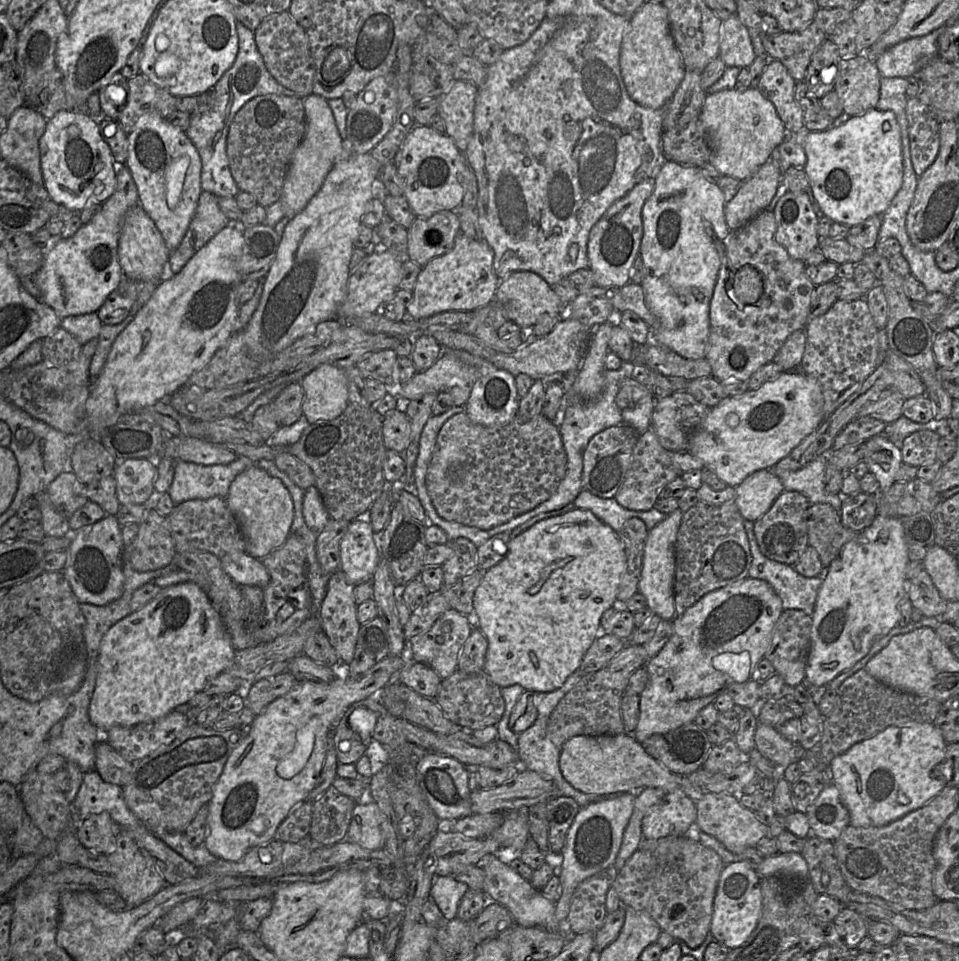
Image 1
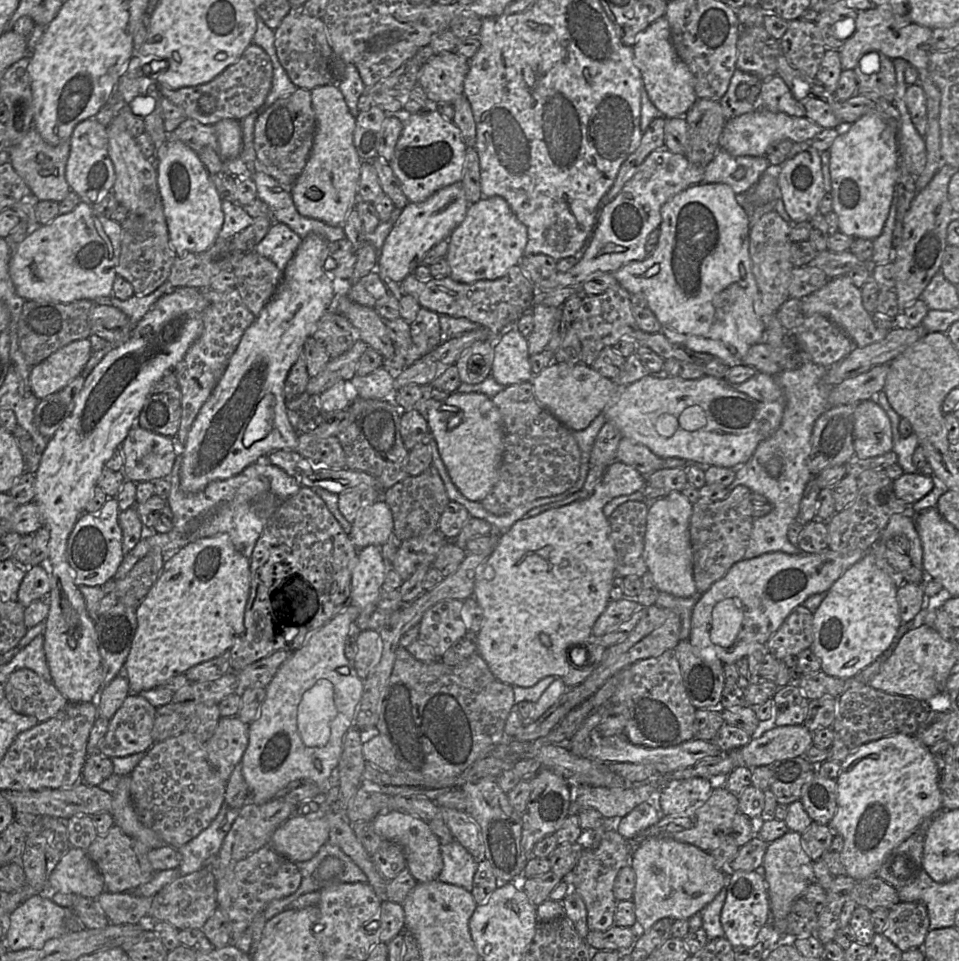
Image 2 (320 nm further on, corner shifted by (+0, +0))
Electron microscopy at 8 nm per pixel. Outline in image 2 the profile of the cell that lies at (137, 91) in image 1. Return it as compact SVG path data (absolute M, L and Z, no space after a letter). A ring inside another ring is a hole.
M251 43L238 61L228 66L208 83L172 90L159 85L161 96L181 108L187 118L203 125L214 125L222 119L243 120L260 108L271 89L273 65L269 55L258 45Z

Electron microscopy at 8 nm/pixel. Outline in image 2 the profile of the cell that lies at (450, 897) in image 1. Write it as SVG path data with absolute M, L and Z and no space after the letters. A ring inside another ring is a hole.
M457 840L441 845L441 853L444 866L438 879L471 891L479 861Z

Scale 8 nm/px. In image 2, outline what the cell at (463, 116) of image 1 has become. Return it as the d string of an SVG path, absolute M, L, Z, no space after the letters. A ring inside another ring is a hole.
M444 52L433 55L421 65L418 85L431 104L453 102L463 94L464 80L469 71L467 58L455 53Z

